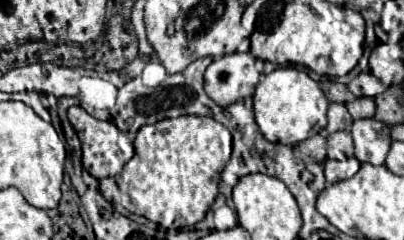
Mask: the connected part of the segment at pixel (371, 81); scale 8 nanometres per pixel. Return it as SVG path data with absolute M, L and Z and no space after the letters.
M361 72L357 78L353 78L353 80L349 82L349 90L351 90L355 96L375 98L377 94L385 92L385 86L383 86L371 72Z

